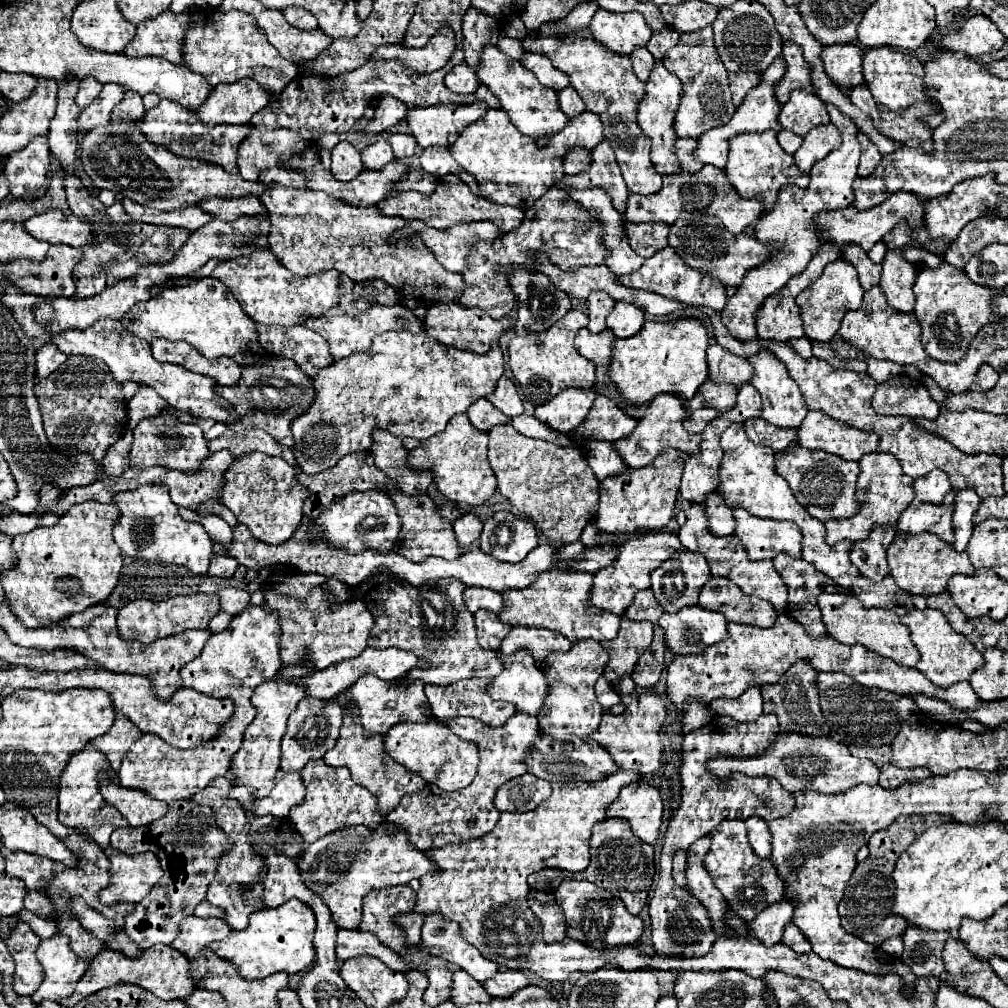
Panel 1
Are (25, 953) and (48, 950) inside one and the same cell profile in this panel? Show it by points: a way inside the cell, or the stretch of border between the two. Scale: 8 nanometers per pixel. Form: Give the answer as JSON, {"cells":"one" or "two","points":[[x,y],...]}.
{"cells":"two","points":[[31,996],[37,991],[44,979],[41,964],[36,956],[37,949],[42,940]]}

